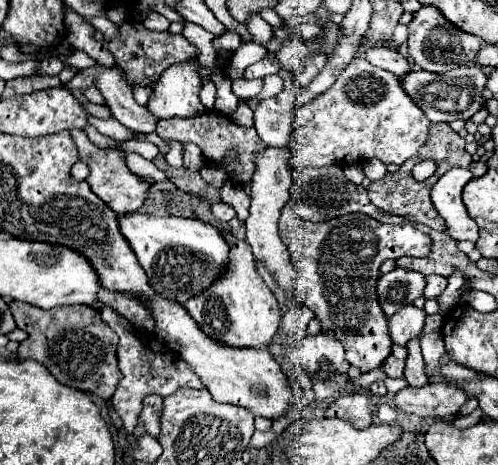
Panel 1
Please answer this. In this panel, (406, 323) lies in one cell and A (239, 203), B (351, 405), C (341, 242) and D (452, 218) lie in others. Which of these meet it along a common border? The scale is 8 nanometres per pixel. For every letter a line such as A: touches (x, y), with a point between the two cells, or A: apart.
A: apart
B: apart
C: touches (389, 332)
D: apart

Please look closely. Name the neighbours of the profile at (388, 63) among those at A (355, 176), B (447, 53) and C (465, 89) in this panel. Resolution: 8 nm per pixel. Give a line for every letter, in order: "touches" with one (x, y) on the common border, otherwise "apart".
A: apart
B: touches (410, 62)
C: touches (406, 73)

